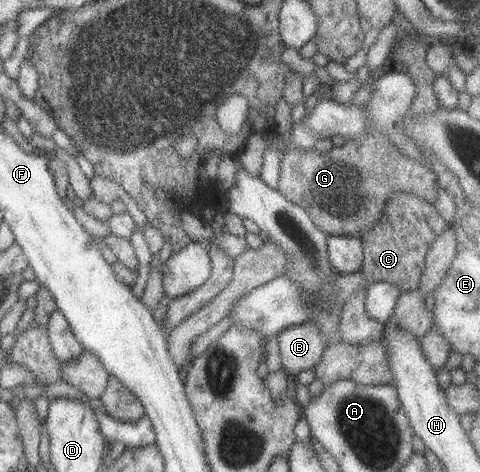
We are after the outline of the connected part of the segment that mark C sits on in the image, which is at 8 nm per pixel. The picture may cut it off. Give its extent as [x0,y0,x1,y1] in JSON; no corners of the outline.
[359,192,449,292]

